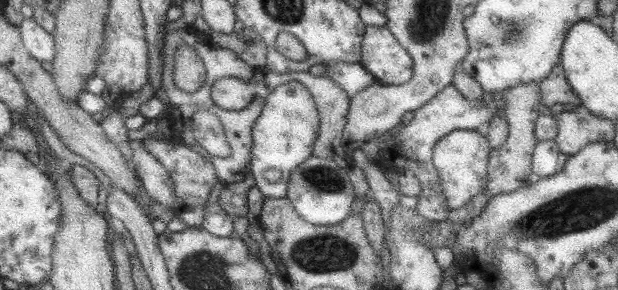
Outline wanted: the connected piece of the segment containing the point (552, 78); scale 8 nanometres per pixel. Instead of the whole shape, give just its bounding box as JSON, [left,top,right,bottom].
[538,62,581,111]

